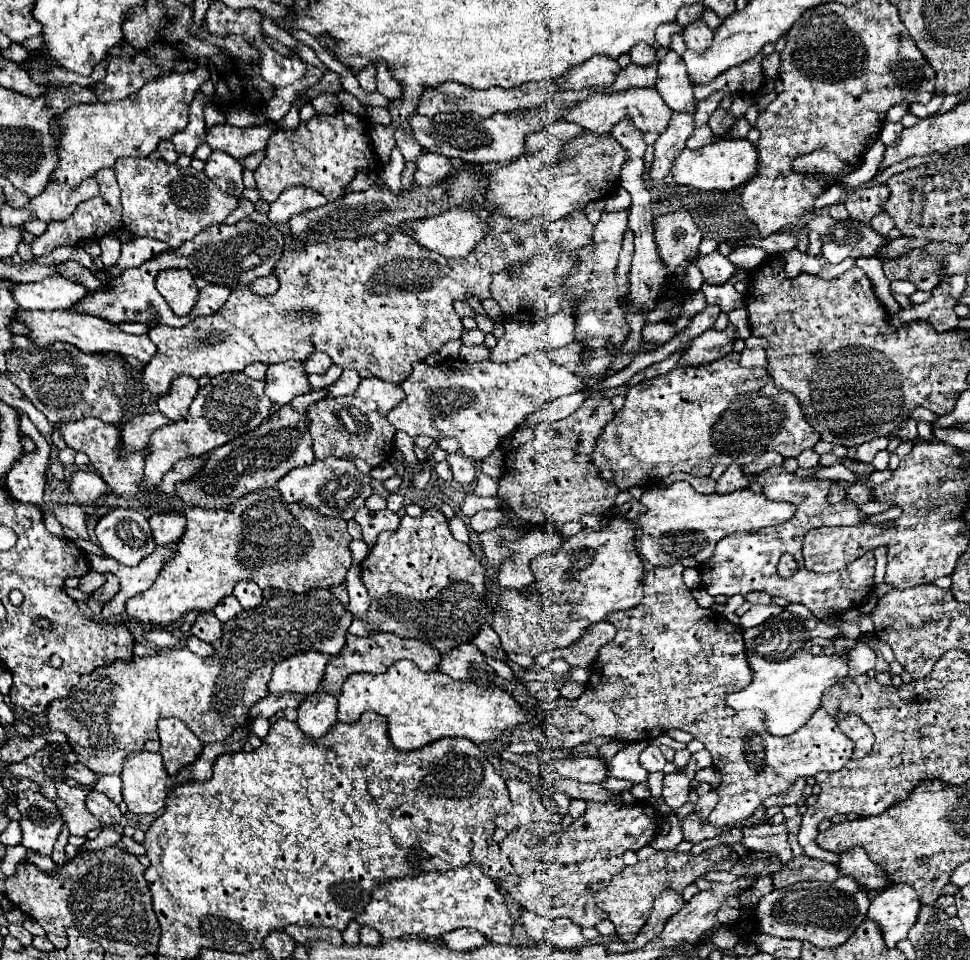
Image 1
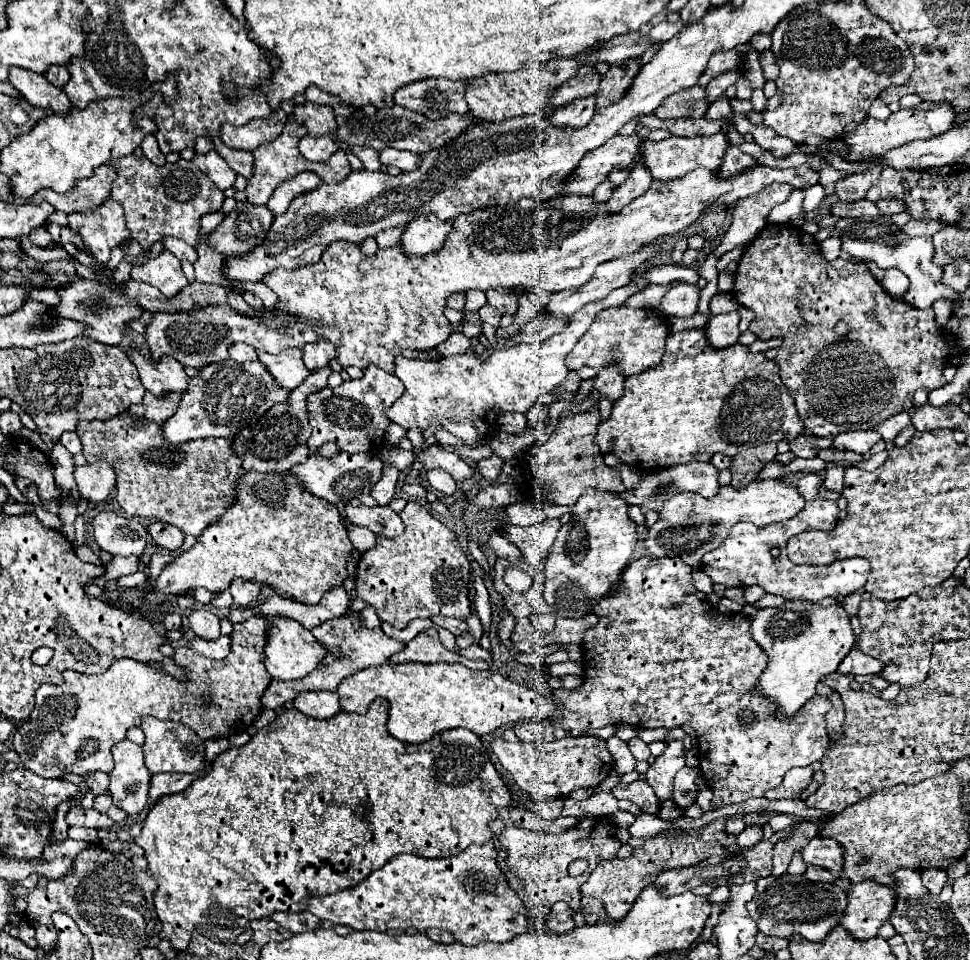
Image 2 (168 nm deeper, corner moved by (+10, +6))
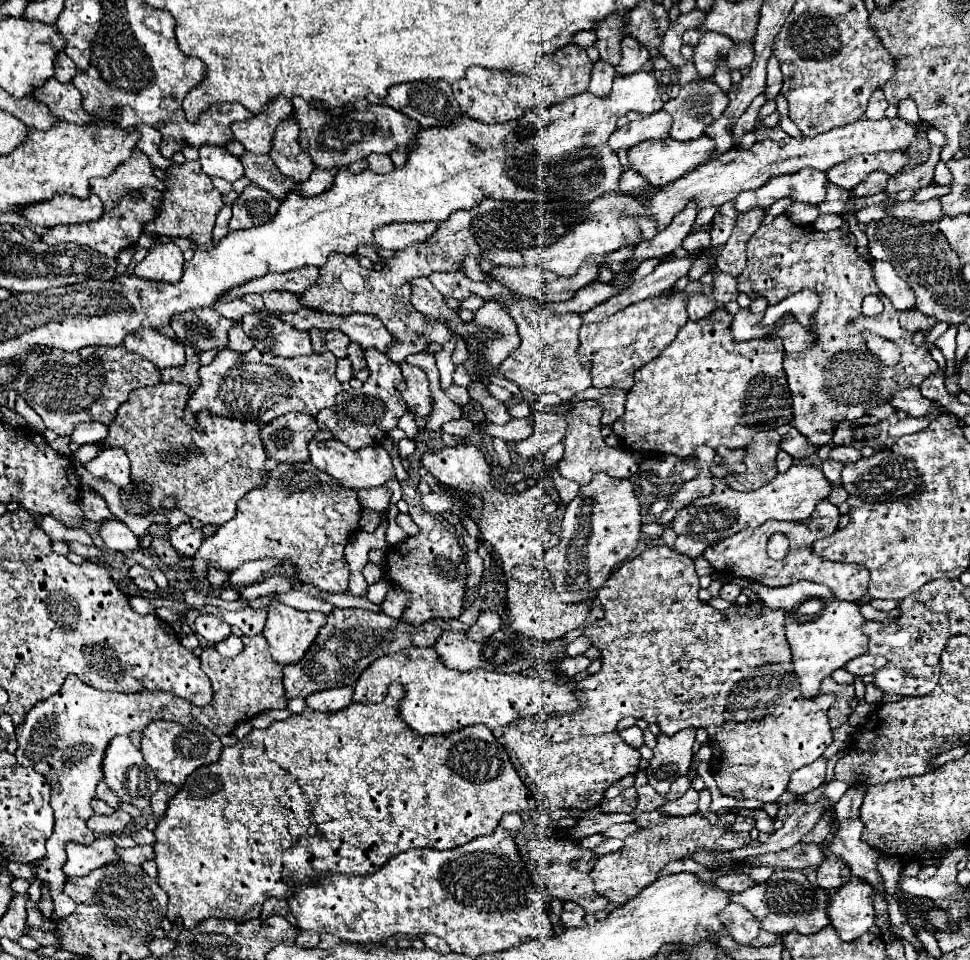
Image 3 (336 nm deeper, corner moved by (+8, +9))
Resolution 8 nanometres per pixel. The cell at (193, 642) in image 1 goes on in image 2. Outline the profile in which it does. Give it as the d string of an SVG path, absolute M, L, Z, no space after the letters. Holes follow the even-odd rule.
M194 636L190 640L190 648L196 650L196 652L200 652L202 656L208 656L208 658L218 660L218 658L228 656L228 652L230 652L230 638L228 636L220 636L218 640L210 642L210 640L202 640L202 638Z

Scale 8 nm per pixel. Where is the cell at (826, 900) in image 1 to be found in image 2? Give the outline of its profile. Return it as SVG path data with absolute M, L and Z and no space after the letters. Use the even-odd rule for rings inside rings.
M794 874L766 876L758 880L756 894L746 908L750 918L758 924L758 930L766 936L788 938L792 934L800 934L810 942L820 942L834 926L840 924L842 908L846 908L846 890L838 884L818 884Z

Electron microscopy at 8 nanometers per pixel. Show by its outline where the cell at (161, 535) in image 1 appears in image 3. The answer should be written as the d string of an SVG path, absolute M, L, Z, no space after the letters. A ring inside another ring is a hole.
M190 523L180 525L180 527L176 527L176 529L170 531L170 543L172 543L172 547L180 555L186 555L186 557L192 557L198 551L198 547L200 547L200 543L204 539L206 539L204 531L192 527Z

